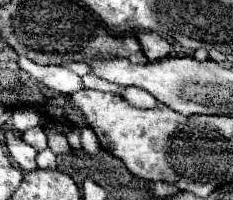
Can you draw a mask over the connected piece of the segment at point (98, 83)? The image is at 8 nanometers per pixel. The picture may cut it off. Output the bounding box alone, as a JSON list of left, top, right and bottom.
[84,73,124,95]

